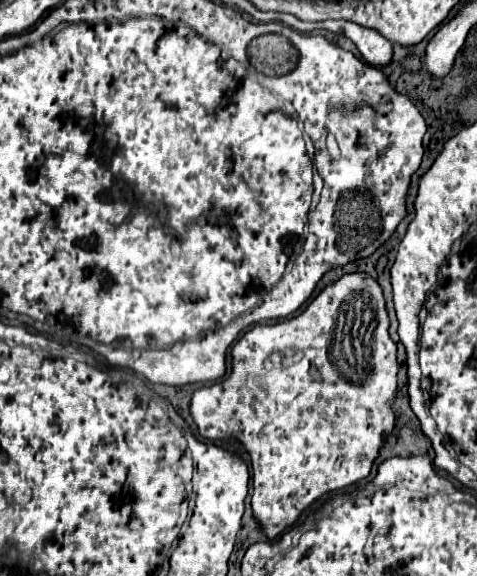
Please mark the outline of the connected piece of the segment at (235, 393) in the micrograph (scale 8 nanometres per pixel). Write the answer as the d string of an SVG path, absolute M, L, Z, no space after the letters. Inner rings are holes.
M345 273L337 281L329 283L309 305L303 313L293 317L291 321L281 321L275 325L255 325L249 329L233 347L231 351L231 375L227 379L215 381L211 385L199 387L191 395L189 413L199 429L199 435L209 441L227 441L235 439L243 445L243 449L249 453L251 467L253 467L253 517L261 525L261 531L267 539L275 539L283 529L293 525L301 513L311 507L317 499L321 499L325 493L345 489L361 479L365 479L371 473L371 463L377 459L385 439L393 433L395 427L395 411L393 411L393 399L397 395L397 347L389 335L389 313L385 309L385 297L381 285L369 275L369 273Z

